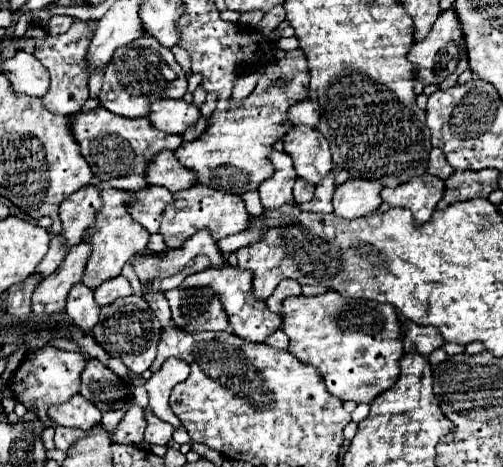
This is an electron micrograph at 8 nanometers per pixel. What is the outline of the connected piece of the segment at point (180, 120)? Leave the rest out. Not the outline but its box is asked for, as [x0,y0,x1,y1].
[148,99,200,133]

